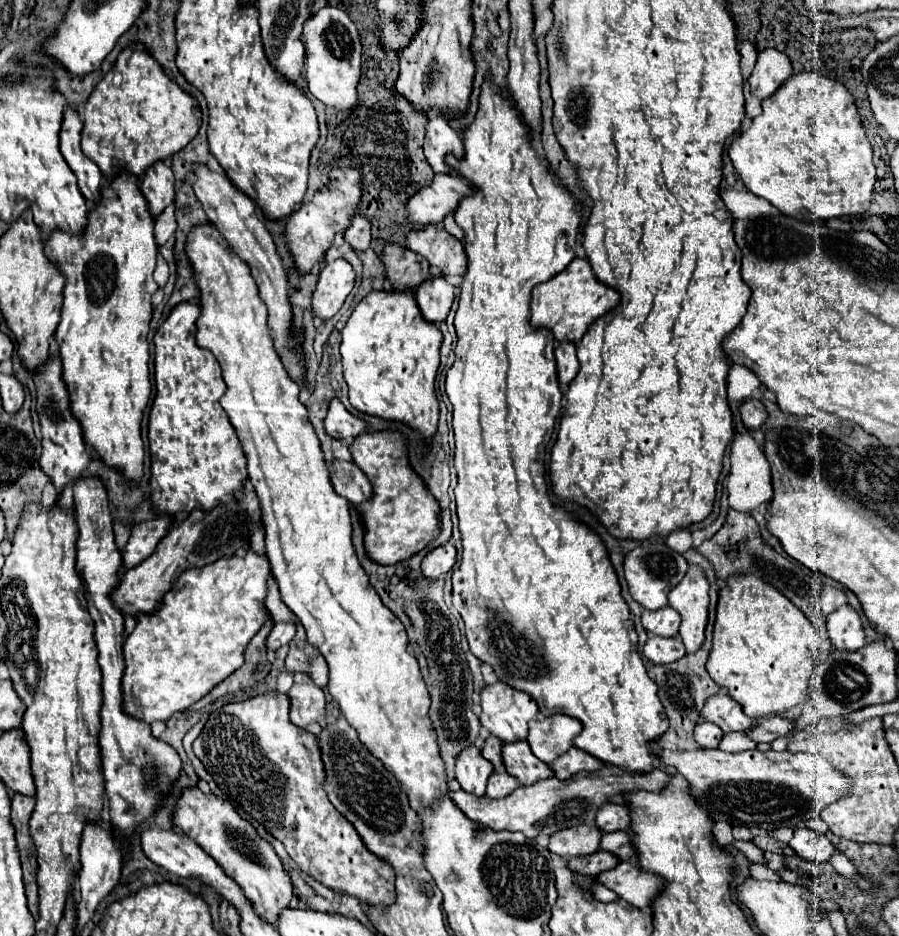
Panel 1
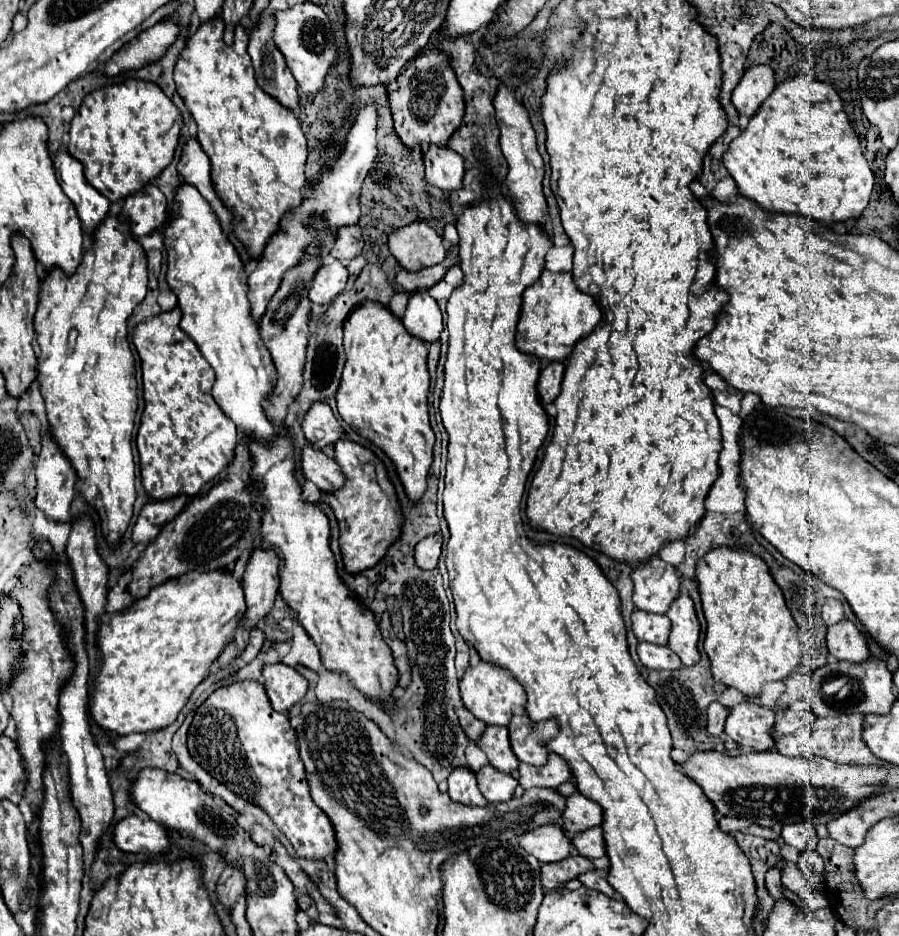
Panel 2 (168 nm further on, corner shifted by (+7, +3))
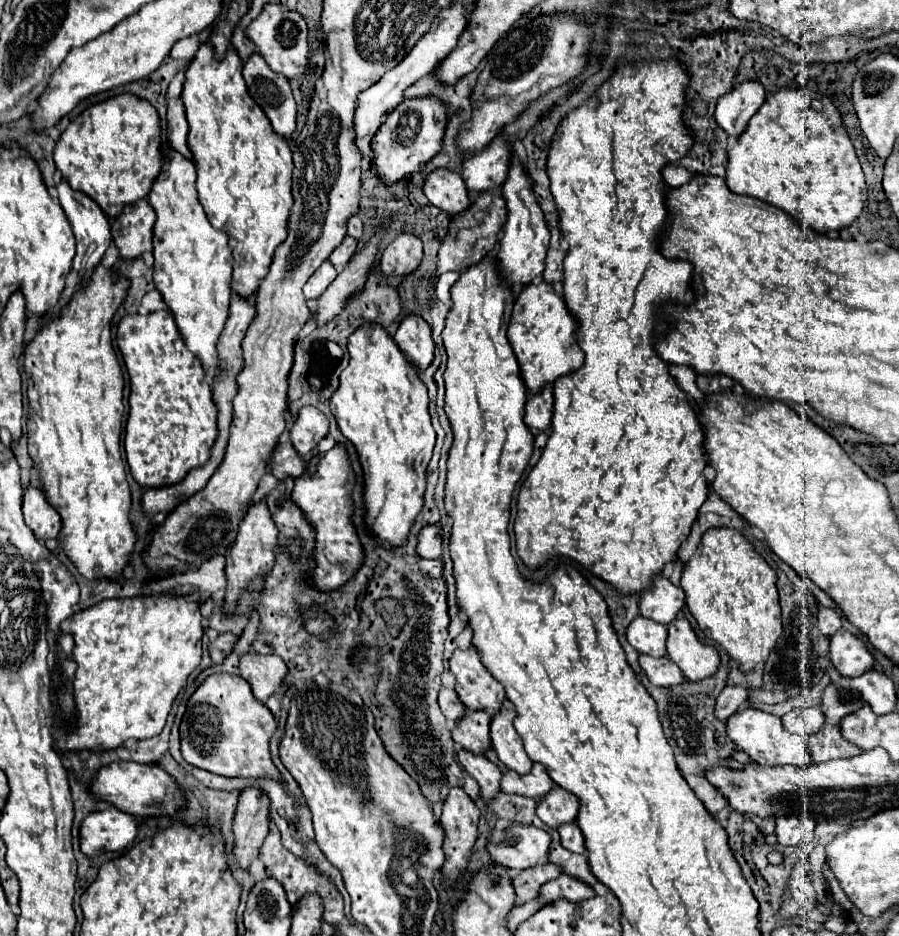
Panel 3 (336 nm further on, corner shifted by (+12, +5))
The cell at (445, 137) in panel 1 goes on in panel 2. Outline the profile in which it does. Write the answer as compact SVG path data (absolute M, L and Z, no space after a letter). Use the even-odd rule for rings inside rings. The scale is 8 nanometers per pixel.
M427 144L423 160L425 160L425 178L429 184L437 186L443 192L461 188L465 168L463 156L459 156L455 150L451 150L449 146Z

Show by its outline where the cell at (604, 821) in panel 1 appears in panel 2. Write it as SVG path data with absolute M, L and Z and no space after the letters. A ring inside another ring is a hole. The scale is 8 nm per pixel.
M573 794L567 798L567 808L563 812L563 828L569 834L601 826L601 822L603 822L603 808L597 802L581 794Z

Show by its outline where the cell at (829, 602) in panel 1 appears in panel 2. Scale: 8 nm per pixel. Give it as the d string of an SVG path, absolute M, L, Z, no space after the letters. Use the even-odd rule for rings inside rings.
M829 598L825 600L823 604L823 620L825 624L837 624L839 620L843 620L843 608L841 608L841 602L835 600L835 598Z

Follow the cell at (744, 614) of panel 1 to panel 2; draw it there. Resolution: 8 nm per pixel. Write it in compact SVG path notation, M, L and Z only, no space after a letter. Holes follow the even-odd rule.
M717 548L699 560L697 582L707 620L703 648L711 662L711 674L719 684L737 688L745 696L759 696L765 682L785 680L799 666L803 644L799 642L797 624L761 558Z

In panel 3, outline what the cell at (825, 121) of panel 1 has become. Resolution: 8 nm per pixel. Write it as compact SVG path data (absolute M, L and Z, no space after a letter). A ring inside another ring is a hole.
M742 82L732 92L724 94L716 104L714 112L716 124L728 136L740 136L746 130L736 140L736 146L728 152L728 170L726 170L728 188L734 194L754 196L762 202L782 208L786 214L796 218L806 232L812 230L816 234L828 234L848 228L862 214L866 200L866 182L854 146L844 130L840 112L828 98L821 98L808 88L807 92L800 88L782 88L780 92L772 94L766 102L764 98L766 96L760 82Z

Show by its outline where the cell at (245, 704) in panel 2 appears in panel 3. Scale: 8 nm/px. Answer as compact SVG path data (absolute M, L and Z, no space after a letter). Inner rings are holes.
M212 674L190 696L186 714L180 722L182 756L188 764L220 776L260 778L278 774L274 770L268 740L276 730L276 720L270 710L258 702L250 684L242 676Z

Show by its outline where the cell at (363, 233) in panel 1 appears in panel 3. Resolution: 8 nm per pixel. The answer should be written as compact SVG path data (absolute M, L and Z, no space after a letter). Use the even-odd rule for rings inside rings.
M344 238L344 242L332 252L332 256L330 256L330 262L338 268L338 270L342 270L342 266L346 266L346 262L354 256L354 252L356 252L356 248L358 248L358 242L354 240L354 238Z

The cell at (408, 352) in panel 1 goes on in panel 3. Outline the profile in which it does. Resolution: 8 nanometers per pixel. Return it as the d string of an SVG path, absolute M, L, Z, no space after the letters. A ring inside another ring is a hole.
M406 316L394 334L394 340L382 326L366 324L360 326L348 342L350 364L340 374L340 386L330 400L332 414L344 438L348 438L356 452L364 472L364 524L378 538L380 546L402 546L408 540L410 528L424 506L426 490L426 468L432 458L436 430L428 414L428 394L418 372L424 372L434 358L434 340L428 322L420 316Z

